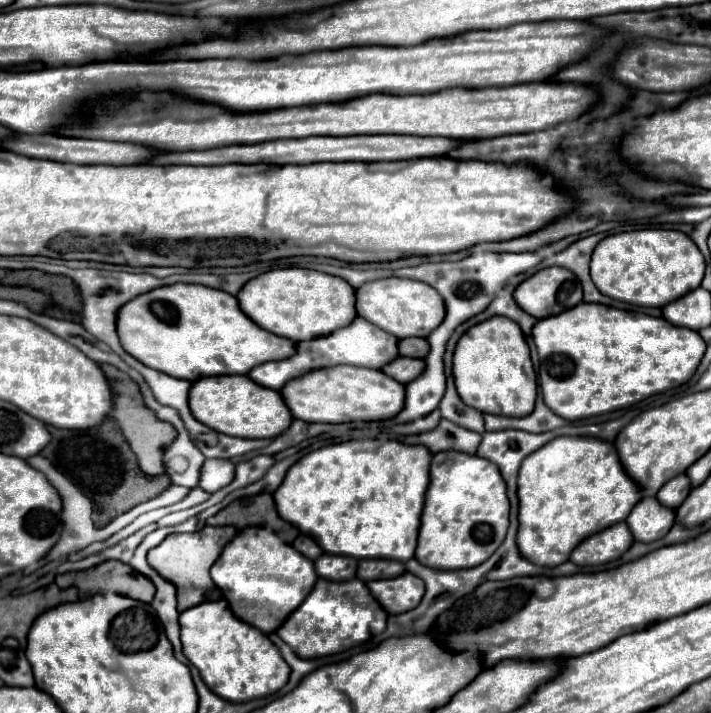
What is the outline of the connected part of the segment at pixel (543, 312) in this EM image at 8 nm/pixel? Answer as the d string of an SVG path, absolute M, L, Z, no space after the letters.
M548 267L522 281L514 291L514 299L526 313L546 319L582 303L582 287L572 271Z

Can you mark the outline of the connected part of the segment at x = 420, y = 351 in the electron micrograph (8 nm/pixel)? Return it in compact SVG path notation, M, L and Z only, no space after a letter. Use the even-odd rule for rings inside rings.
M410 337L410 339L402 339L398 343L398 349L400 349L402 357L424 359L430 353L430 343L426 339L420 339L420 337Z

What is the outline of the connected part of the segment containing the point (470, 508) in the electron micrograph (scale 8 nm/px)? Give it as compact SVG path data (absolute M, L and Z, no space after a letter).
M442 451L442 455L432 457L430 485L420 517L414 559L424 567L440 571L476 567L490 559L504 541L508 513L510 503L506 497L506 483L494 463L476 455Z

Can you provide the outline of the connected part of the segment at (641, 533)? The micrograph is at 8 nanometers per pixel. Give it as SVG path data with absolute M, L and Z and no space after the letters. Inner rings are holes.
M640 499L626 519L634 541L652 543L662 539L674 525L674 511L662 507L656 499Z

